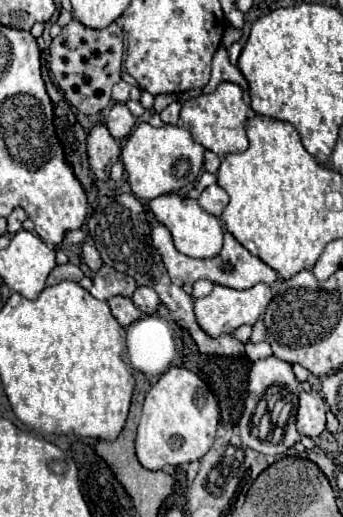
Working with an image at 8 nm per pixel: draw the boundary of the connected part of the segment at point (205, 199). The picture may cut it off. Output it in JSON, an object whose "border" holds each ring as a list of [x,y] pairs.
{"border":[[[213,184],[213,186],[209,186],[209,188],[205,188],[201,192],[201,196],[197,198],[197,202],[199,202],[199,206],[205,212],[209,212],[209,214],[213,214],[213,216],[219,218],[221,212],[225,210],[225,206],[229,204],[229,196],[227,196],[227,192],[221,186]]]}

